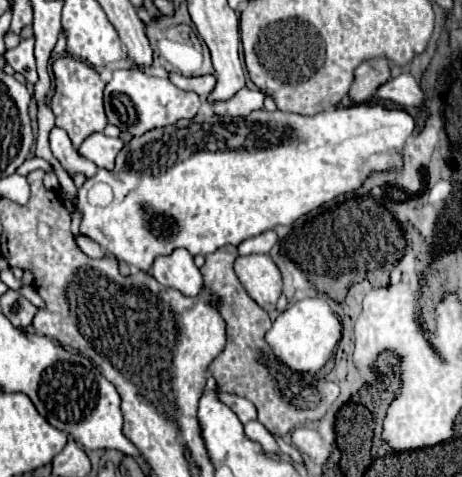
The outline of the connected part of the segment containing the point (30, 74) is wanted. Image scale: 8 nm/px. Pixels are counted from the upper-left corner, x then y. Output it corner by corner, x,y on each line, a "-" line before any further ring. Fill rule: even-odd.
26,39
20,41
20,45
16,49
6,51
6,61
26,77
28,83
36,83
38,81
38,73
36,73
36,59
34,59
34,39

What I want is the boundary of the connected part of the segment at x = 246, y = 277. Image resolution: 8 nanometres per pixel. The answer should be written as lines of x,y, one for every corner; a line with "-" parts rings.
246,255
238,257
234,271
244,285
246,293
268,313
276,309
276,301
282,293
282,275
270,255

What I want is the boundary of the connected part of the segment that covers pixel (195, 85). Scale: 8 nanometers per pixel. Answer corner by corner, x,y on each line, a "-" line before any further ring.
170,73
170,81
172,81
176,87
184,89
184,91
194,91
200,99
206,99
206,97
212,93
214,85
216,85
214,75
204,75
204,77
182,77
180,73

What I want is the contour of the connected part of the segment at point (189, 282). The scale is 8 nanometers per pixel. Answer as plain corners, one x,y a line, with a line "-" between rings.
176,249
170,257
158,257
152,267
152,277
188,297
194,297
202,291
202,273
186,249

